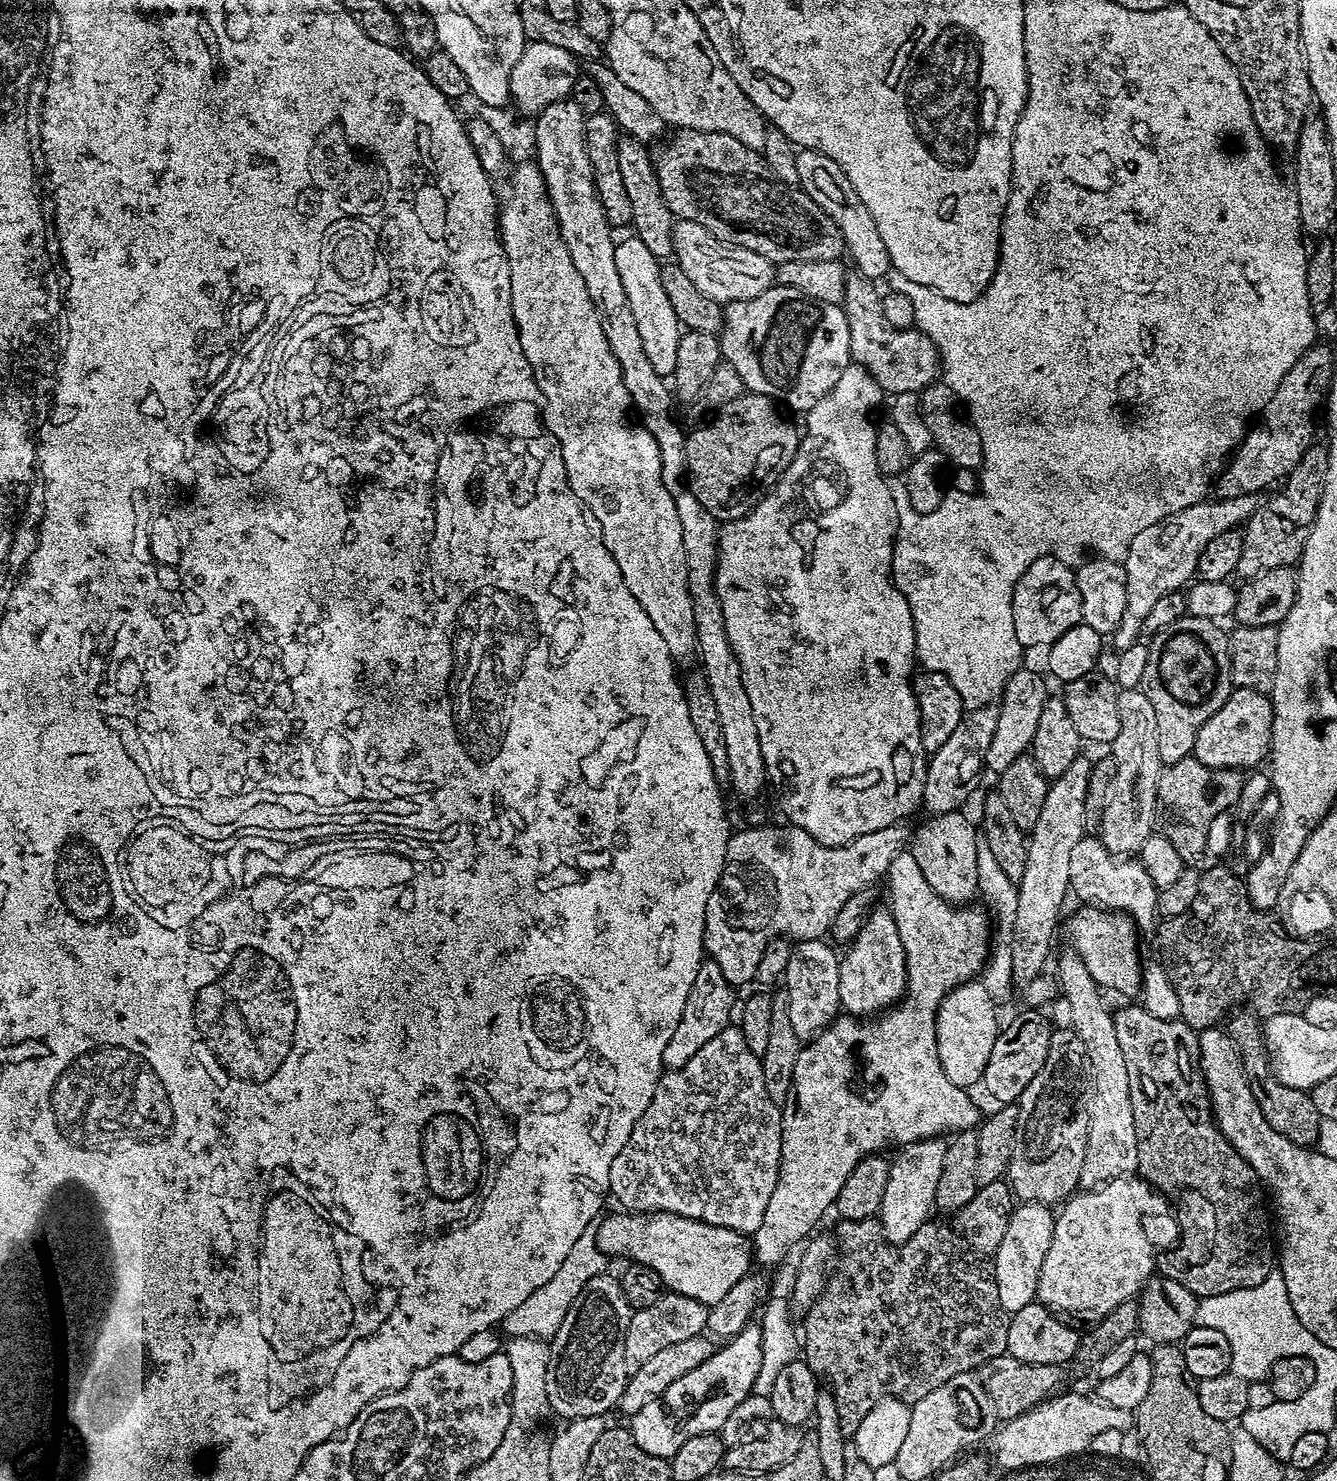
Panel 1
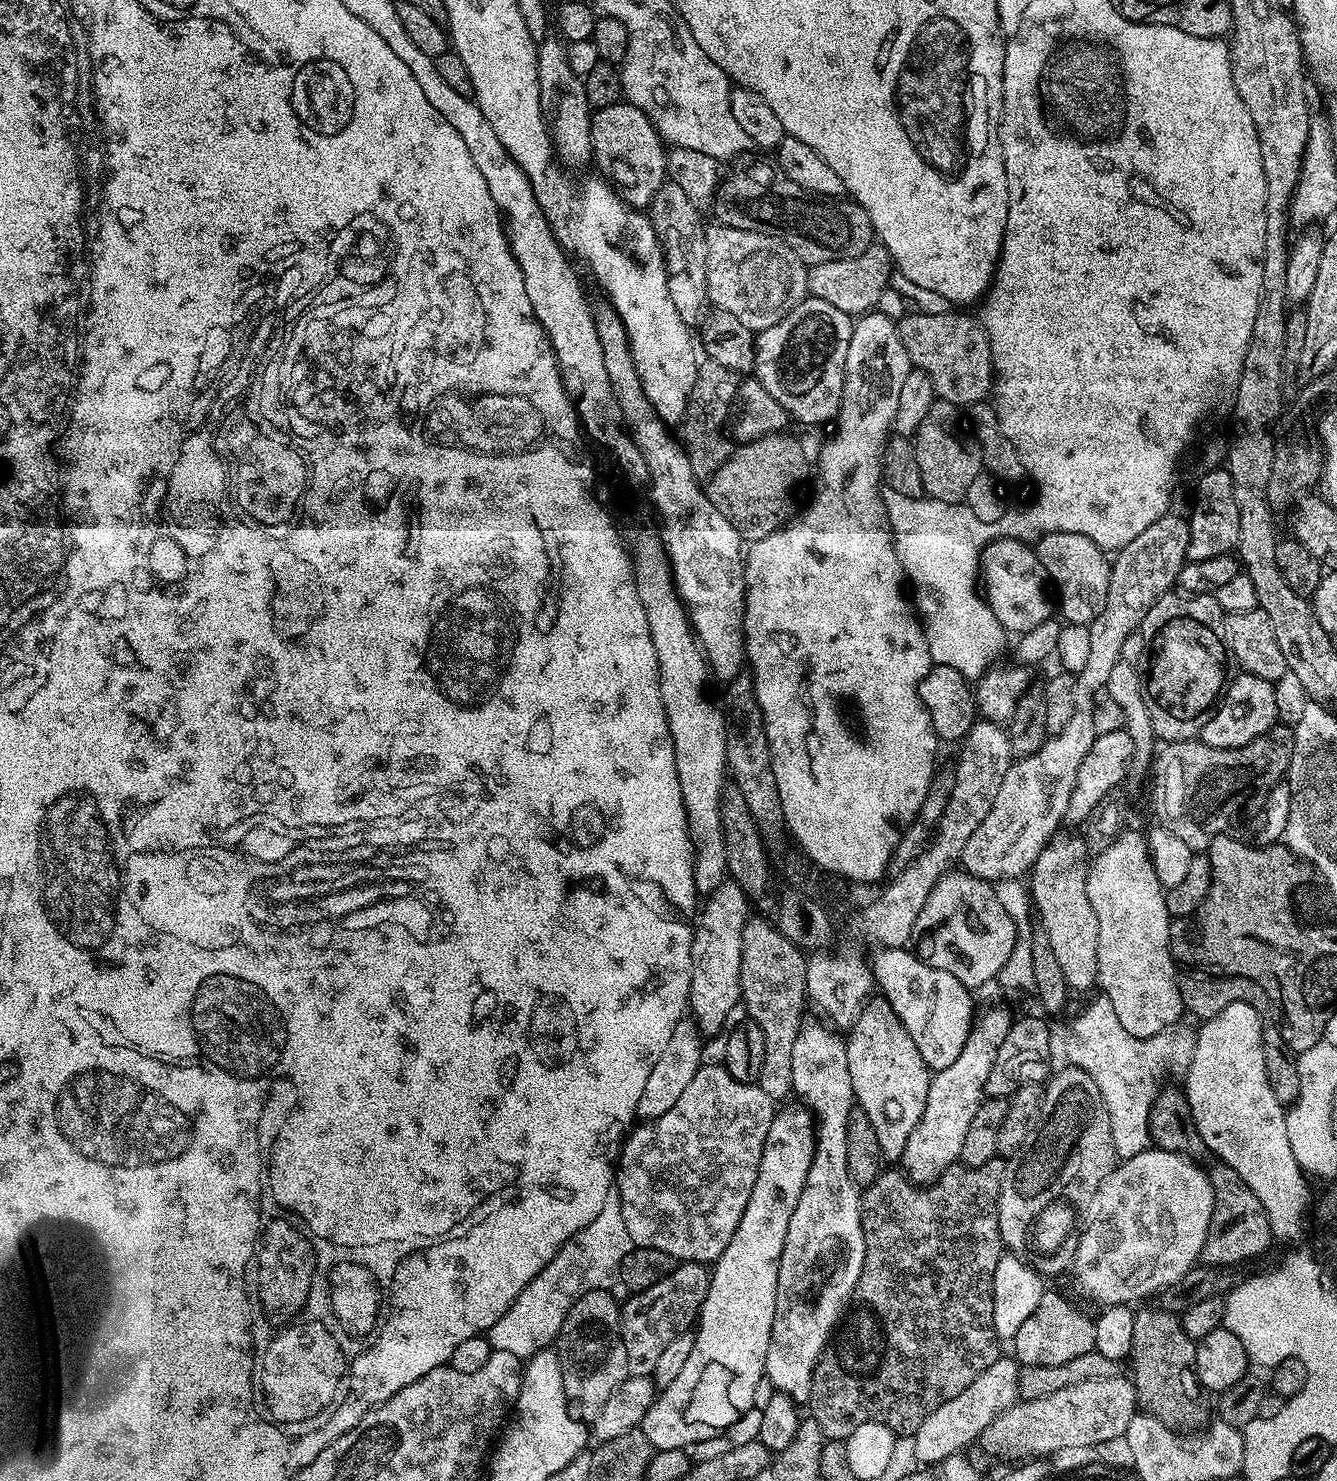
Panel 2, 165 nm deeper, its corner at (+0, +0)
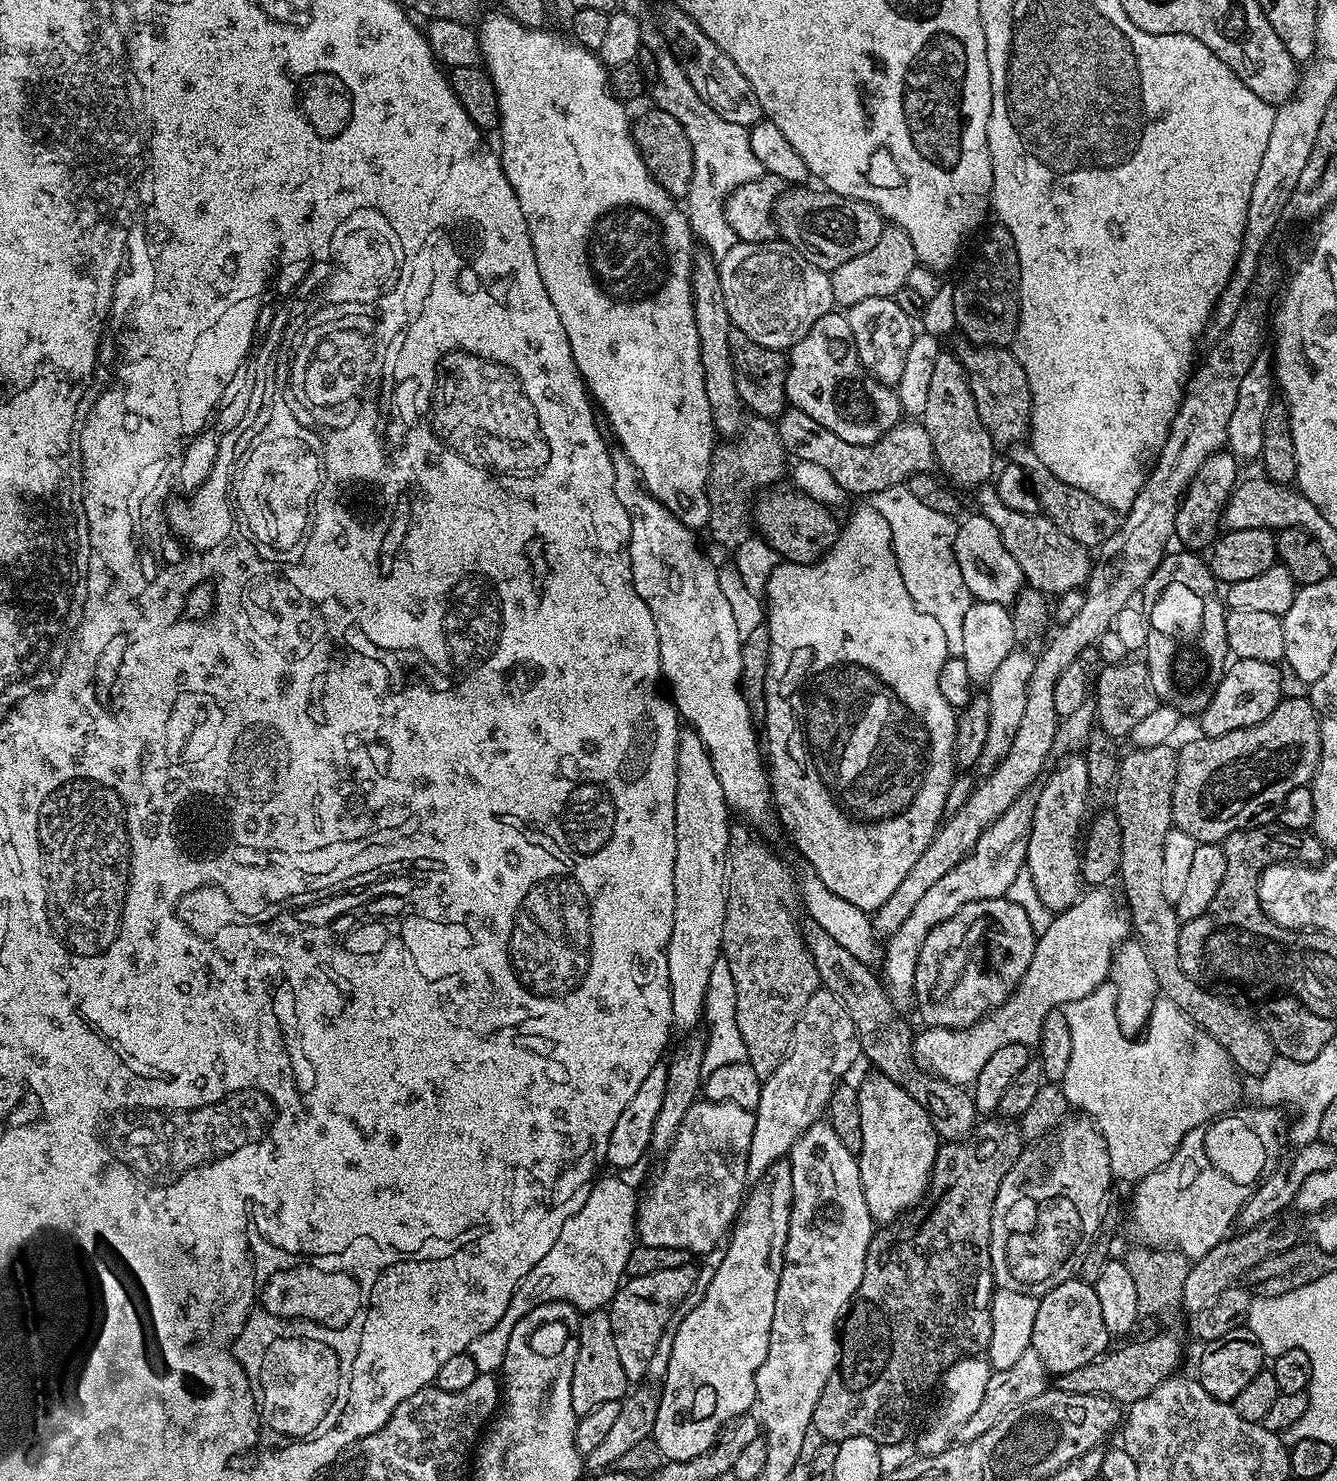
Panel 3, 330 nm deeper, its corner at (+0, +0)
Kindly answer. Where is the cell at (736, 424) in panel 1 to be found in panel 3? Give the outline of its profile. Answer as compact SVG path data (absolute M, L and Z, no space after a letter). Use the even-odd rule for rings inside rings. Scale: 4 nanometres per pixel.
M773 487L755 501L755 531L774 549L777 557L794 564L815 564L840 539L841 521L832 517L831 507L819 504L795 487L784 487Z

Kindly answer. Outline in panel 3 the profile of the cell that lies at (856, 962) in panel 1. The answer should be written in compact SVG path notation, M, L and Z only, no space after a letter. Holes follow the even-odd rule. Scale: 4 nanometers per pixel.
M873 1071L864 1081L859 1081L858 1110L862 1114L862 1150L858 1153L860 1181L873 1221L887 1226L903 1217L909 1210L923 1201L928 1181L932 1175L934 1158L938 1147L938 1137L930 1114L902 1086L898 1086L884 1073Z

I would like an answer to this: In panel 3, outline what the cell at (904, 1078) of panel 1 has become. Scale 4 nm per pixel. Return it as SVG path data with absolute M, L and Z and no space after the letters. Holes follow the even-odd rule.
M785 1158L774 1162L774 1166L770 1166L770 1170L766 1170L766 1174L758 1177L747 1189L726 1240L725 1257L719 1263L713 1281L706 1287L698 1306L682 1319L673 1336L668 1372L662 1379L664 1394L662 1390L651 1434L665 1460L698 1458L698 1454L716 1443L720 1429L730 1422L730 1418L745 1415L751 1409L748 1407L756 1404L756 1371L758 1366L762 1366L770 1346L770 1322L774 1322L774 1298L782 1278L793 1198L792 1162Z

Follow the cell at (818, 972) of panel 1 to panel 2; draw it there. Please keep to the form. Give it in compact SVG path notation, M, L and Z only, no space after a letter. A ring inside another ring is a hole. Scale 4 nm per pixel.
M805 1023L801 1027L800 1033L794 1038L793 1051L793 1073L792 1092L800 1095L803 1103L814 1117L816 1125L816 1145L814 1146L814 1158L810 1162L810 1174L806 1174L806 1186L802 1186L802 1194L798 1198L798 1206L794 1206L794 1214L790 1218L790 1230L786 1230L786 1246L782 1246L782 1258L778 1266L778 1290L776 1291L776 1309L774 1310L774 1326L770 1330L770 1346L766 1350L766 1362L764 1363L764 1375L768 1379L773 1389L787 1396L793 1404L797 1406L807 1405L810 1398L810 1386L812 1385L812 1375L816 1369L816 1363L824 1347L832 1338L832 1333L837 1324L842 1319L842 1313L847 1309L848 1302L852 1298L852 1291L862 1274L862 1262L864 1261L864 1235L862 1234L862 1222L860 1221L860 1194L861 1189L850 1178L850 1170L846 1166L846 1122L850 1118L850 1110L856 1104L854 1086L850 1082L850 1066L846 1066L846 1043L840 1040L835 1031L827 1023L820 1024Z

